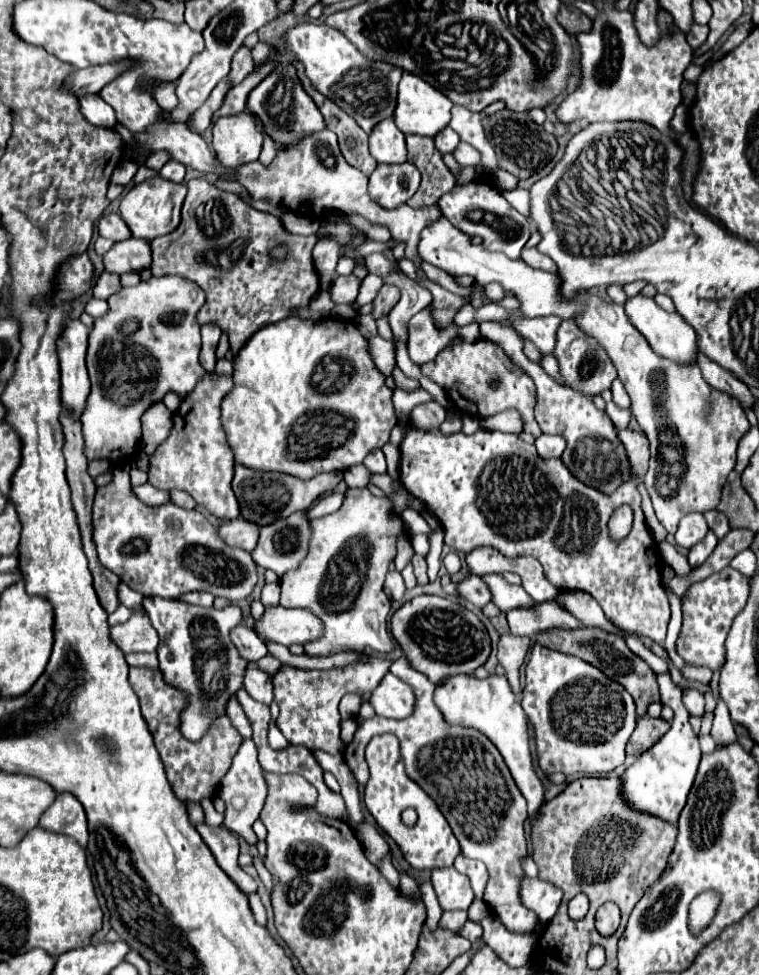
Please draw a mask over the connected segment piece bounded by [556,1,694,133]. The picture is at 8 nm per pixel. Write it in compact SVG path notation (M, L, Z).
M596 1L594 5L604 13L594 19L590 33L576 35L582 49L582 83L576 93L564 97L558 105L558 119L562 123L574 123L578 119L588 123L636 119L668 133L674 109L682 101L682 73L692 61L694 49L688 45L680 29L676 29L674 35L668 35L668 27L674 27L674 23L666 11L658 13L658 23L662 27L660 43L646 47L634 31L634 15L630 11L616 11L612 3Z

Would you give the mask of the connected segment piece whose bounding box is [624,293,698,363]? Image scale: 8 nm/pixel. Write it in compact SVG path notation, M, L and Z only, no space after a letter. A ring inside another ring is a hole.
M636 295L636 297L630 297L626 299L624 303L624 309L626 309L626 315L630 317L630 323L646 337L646 341L650 343L650 347L662 355L662 357L668 357L668 359L674 359L674 361L682 361L682 363L692 363L696 361L696 353L698 353L698 347L696 347L696 333L694 329L678 315L678 313L668 313L664 311L660 305L656 305L656 301L652 297L646 297L646 295Z

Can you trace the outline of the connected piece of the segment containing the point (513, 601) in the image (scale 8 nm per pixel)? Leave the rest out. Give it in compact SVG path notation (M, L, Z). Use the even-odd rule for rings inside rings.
M494 573L494 575L486 575L482 579L486 581L486 585L490 585L490 593L494 595L494 605L500 611L510 611L510 609L516 609L516 607L534 605L532 597L522 587L506 583L502 575Z

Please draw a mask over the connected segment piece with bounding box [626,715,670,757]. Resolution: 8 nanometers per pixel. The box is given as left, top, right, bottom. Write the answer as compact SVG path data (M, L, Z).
M644 715L638 719L638 725L628 741L628 747L626 747L626 753L628 755L640 755L644 751L648 751L666 731L670 729L670 723L664 721L662 717L654 719L650 715Z

